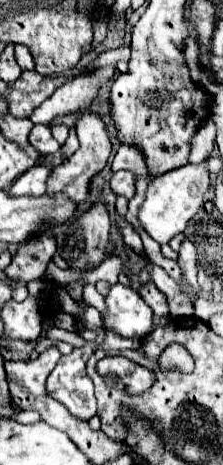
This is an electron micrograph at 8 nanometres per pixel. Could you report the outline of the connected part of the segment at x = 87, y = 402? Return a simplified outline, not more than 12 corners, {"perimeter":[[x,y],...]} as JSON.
{"perimeter":[[93,345],[63,355],[47,377],[47,391],[71,415],[97,413],[85,371]]}

